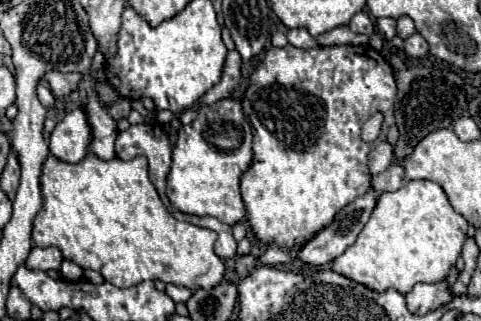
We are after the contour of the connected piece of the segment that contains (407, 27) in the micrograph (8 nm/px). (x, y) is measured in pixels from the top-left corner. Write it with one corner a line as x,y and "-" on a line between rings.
400,16
400,18
398,18
398,28
396,28
396,32
398,32
400,38
408,38
410,34
416,32
414,22
412,22
408,16

